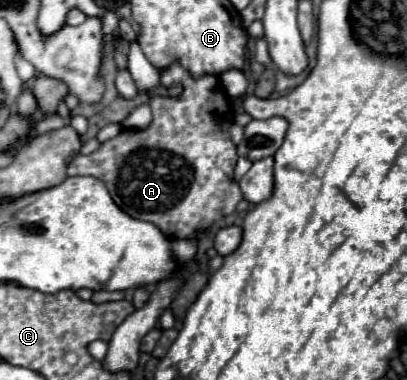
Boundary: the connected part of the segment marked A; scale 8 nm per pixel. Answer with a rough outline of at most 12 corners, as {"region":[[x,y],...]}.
{"region":[[162,71],[150,97],[68,175],[92,175],[166,237],[206,233],[242,191],[234,111],[214,75]]}

